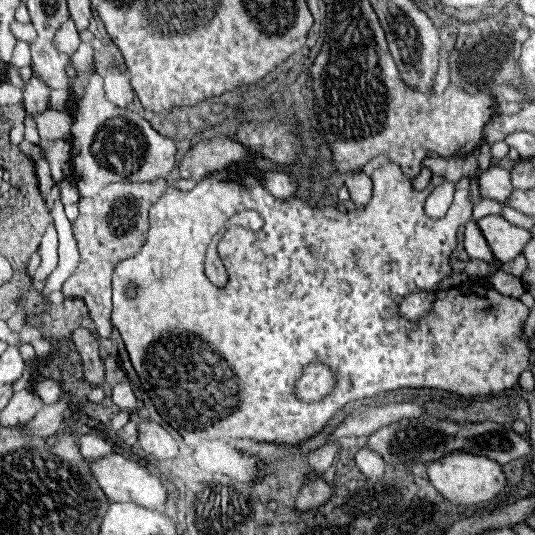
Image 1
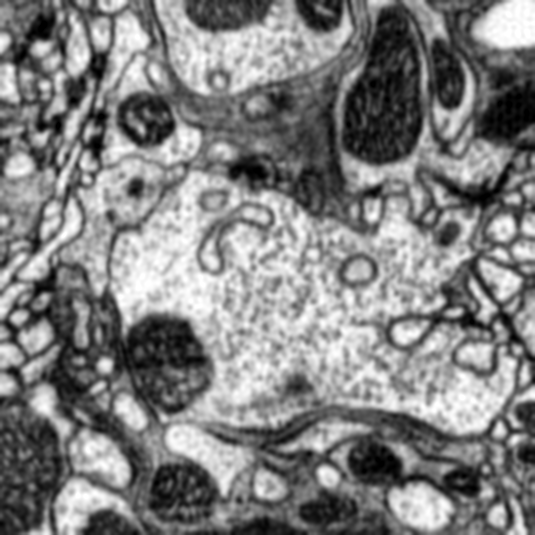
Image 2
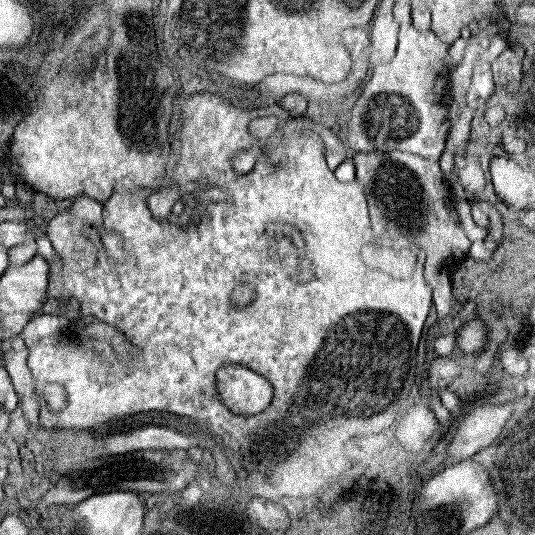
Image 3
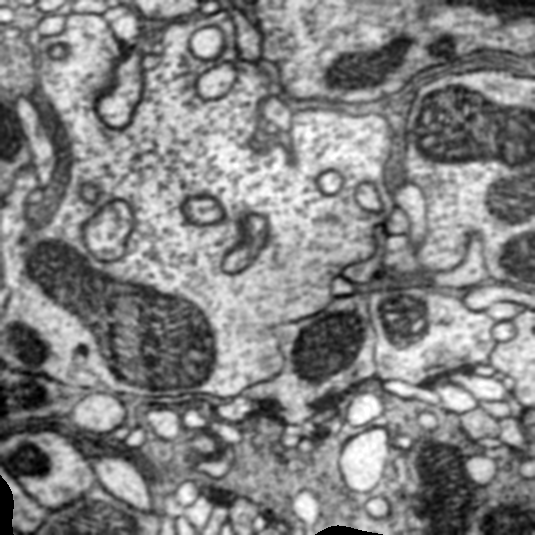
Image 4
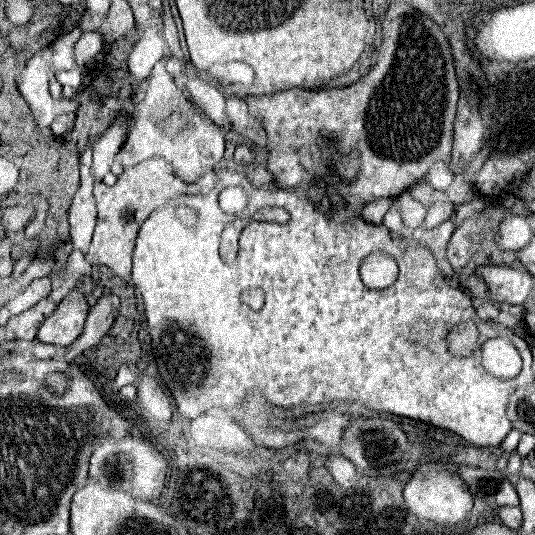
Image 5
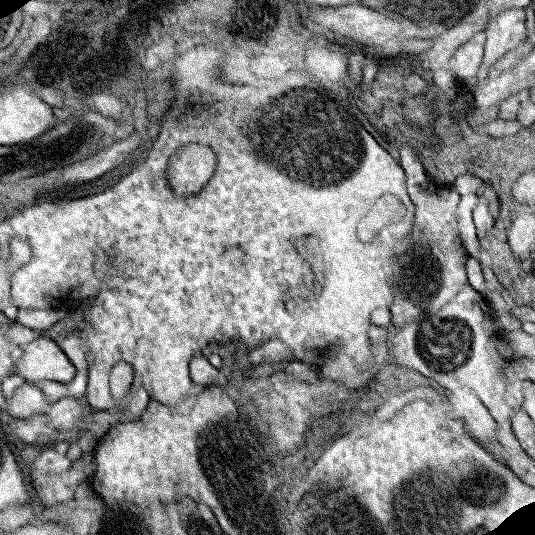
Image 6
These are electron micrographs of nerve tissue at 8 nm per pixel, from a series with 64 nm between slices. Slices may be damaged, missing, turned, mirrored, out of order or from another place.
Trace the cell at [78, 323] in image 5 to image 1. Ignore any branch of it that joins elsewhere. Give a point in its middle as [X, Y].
[50, 390]

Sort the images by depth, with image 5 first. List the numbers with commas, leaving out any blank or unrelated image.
5, 2, 1, 6, 3, 4

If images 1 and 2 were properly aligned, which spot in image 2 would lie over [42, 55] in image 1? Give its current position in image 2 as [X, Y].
[87, 16]

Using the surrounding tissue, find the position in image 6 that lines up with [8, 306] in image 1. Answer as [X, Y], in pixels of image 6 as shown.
[506, 158]

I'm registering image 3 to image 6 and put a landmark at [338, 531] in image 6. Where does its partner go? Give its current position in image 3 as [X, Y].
[208, 1]

